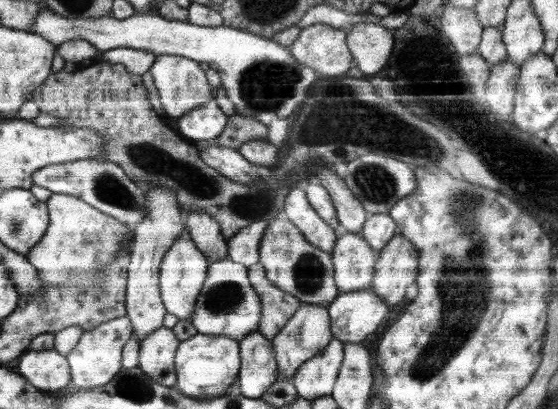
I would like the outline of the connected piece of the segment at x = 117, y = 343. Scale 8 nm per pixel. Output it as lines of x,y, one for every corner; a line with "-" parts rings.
126,316
115,318
85,332
76,348
66,355
70,361
74,386
96,389
108,385
122,369
121,352
132,335
133,322

